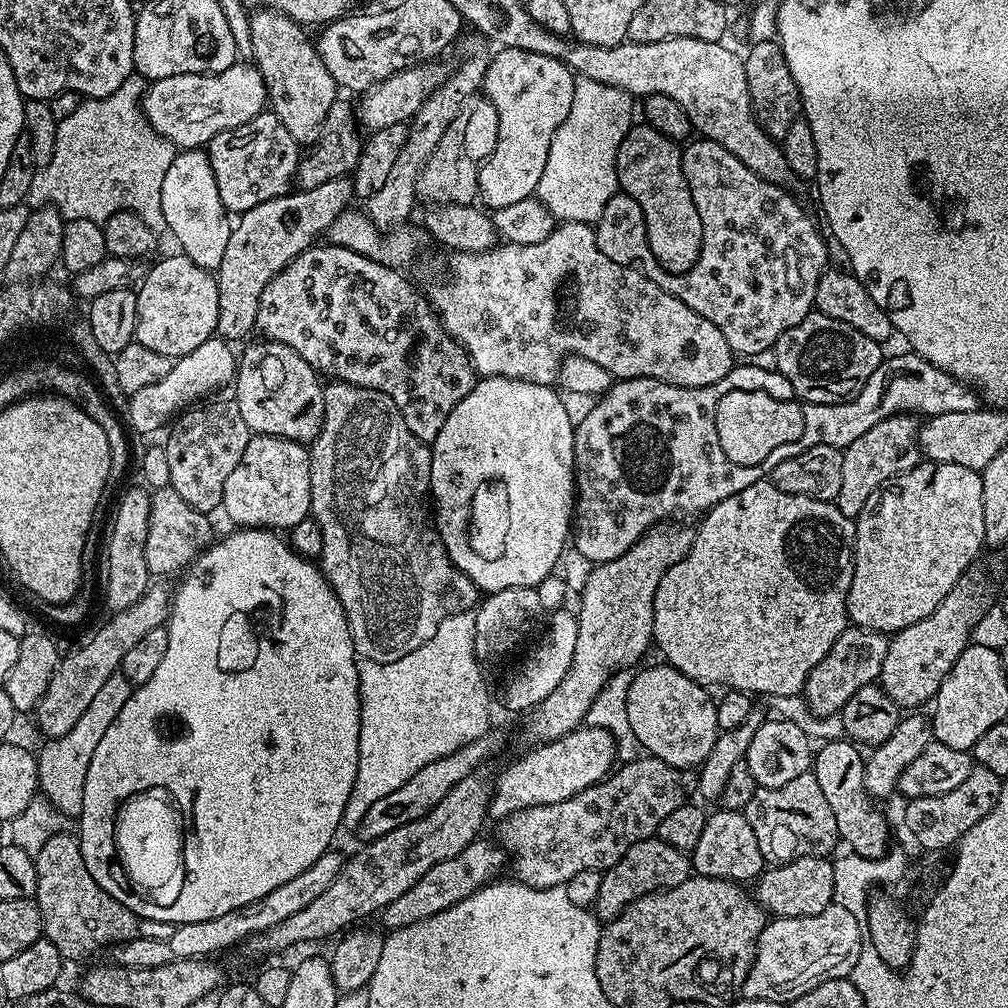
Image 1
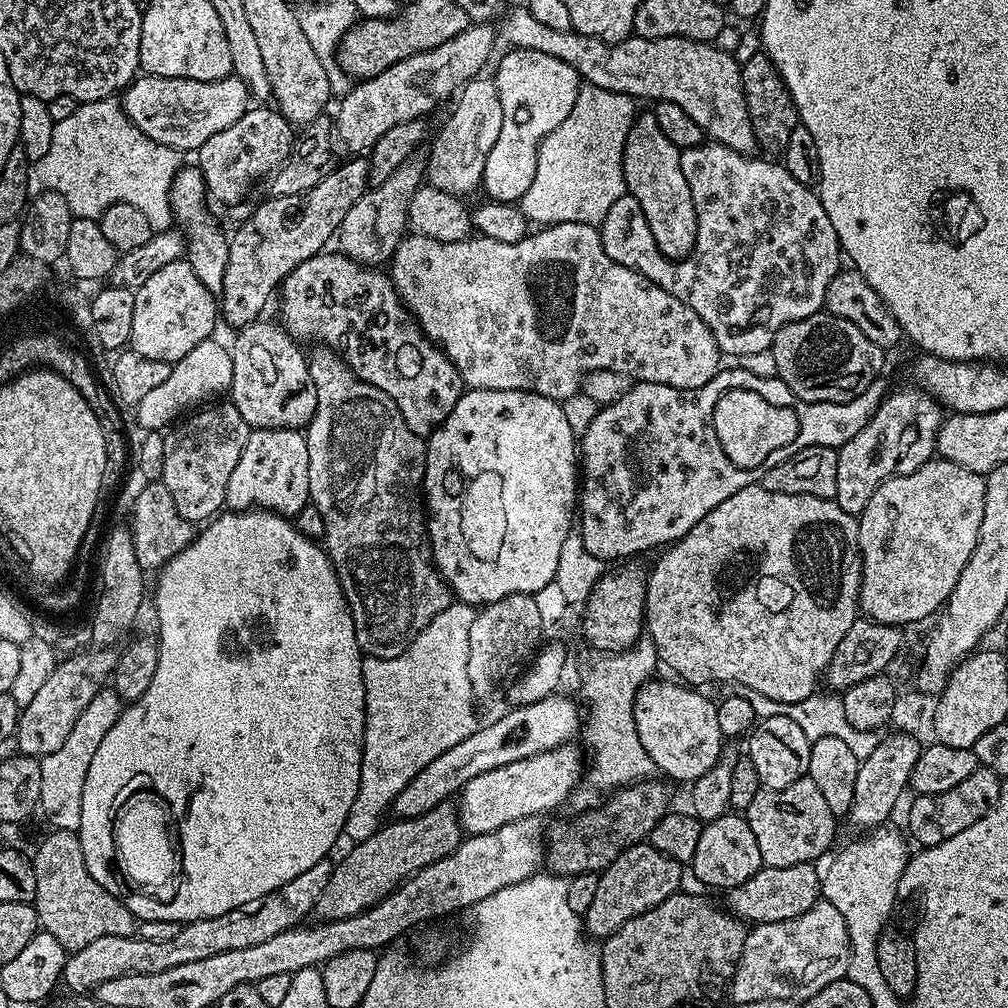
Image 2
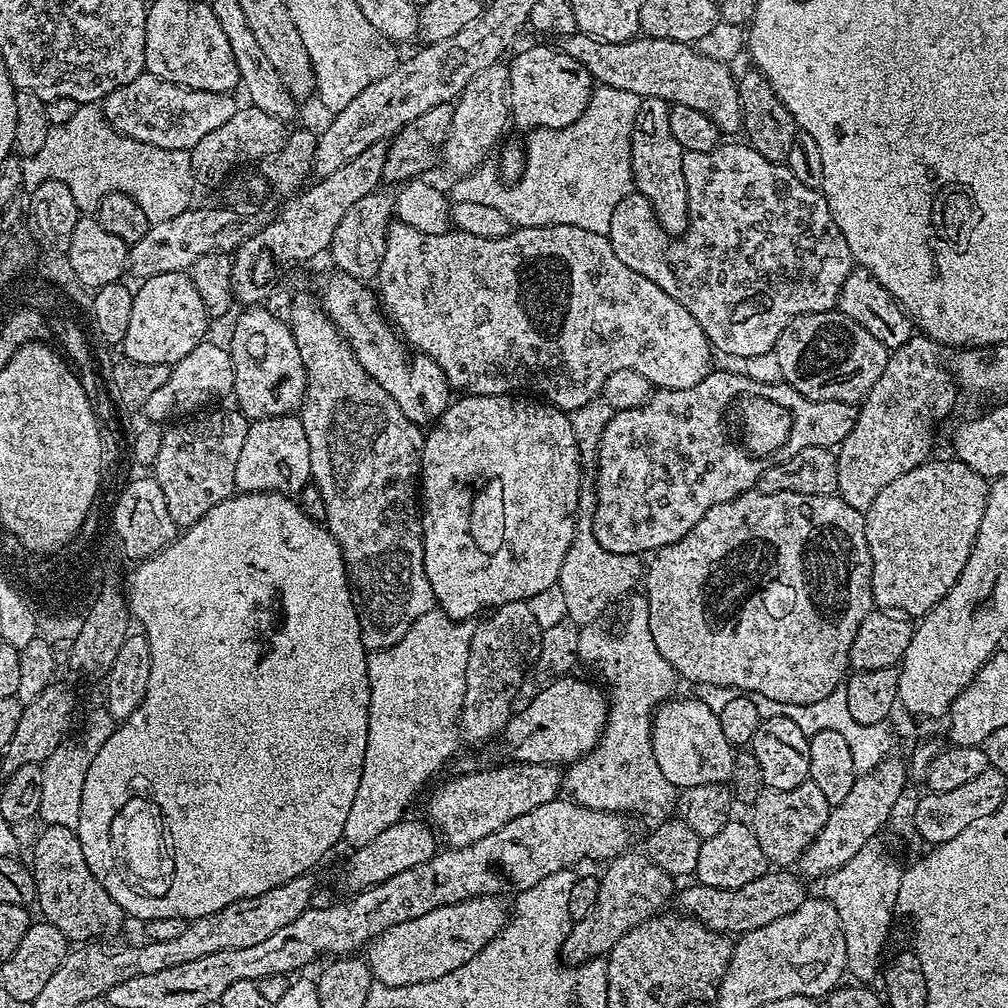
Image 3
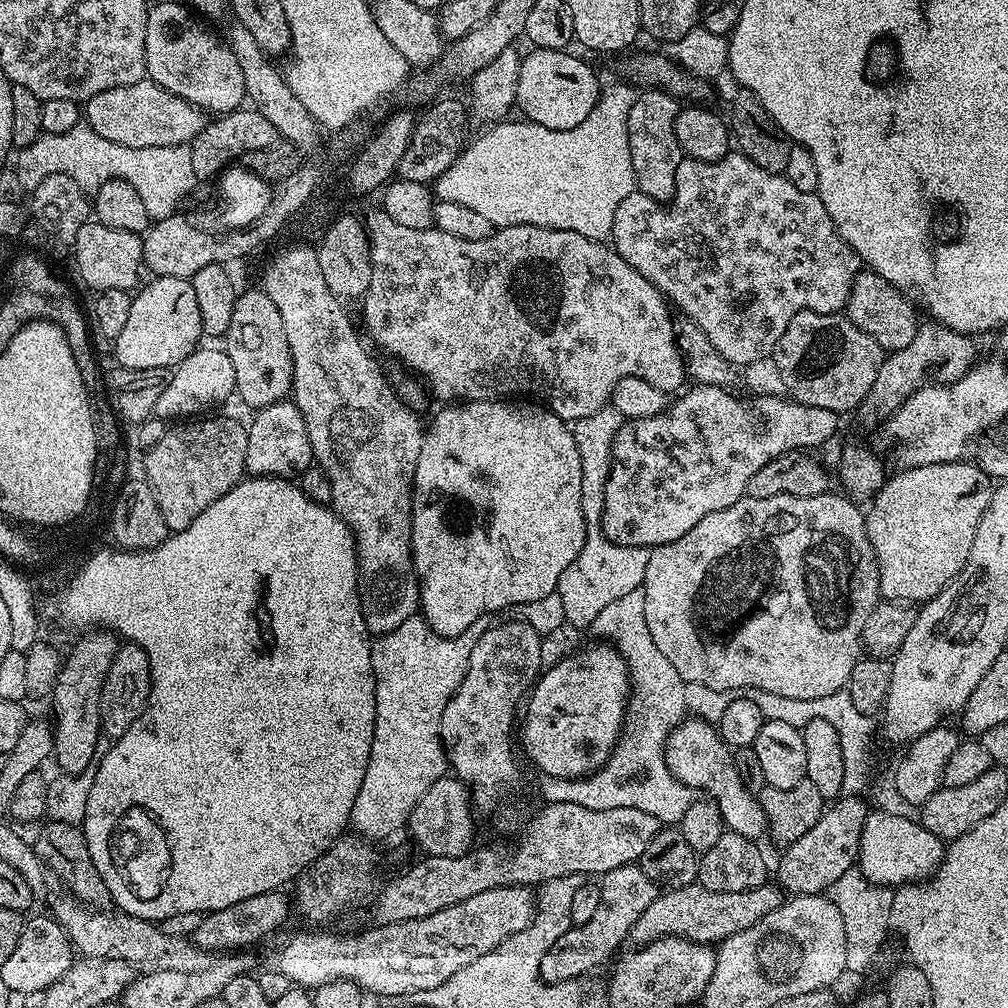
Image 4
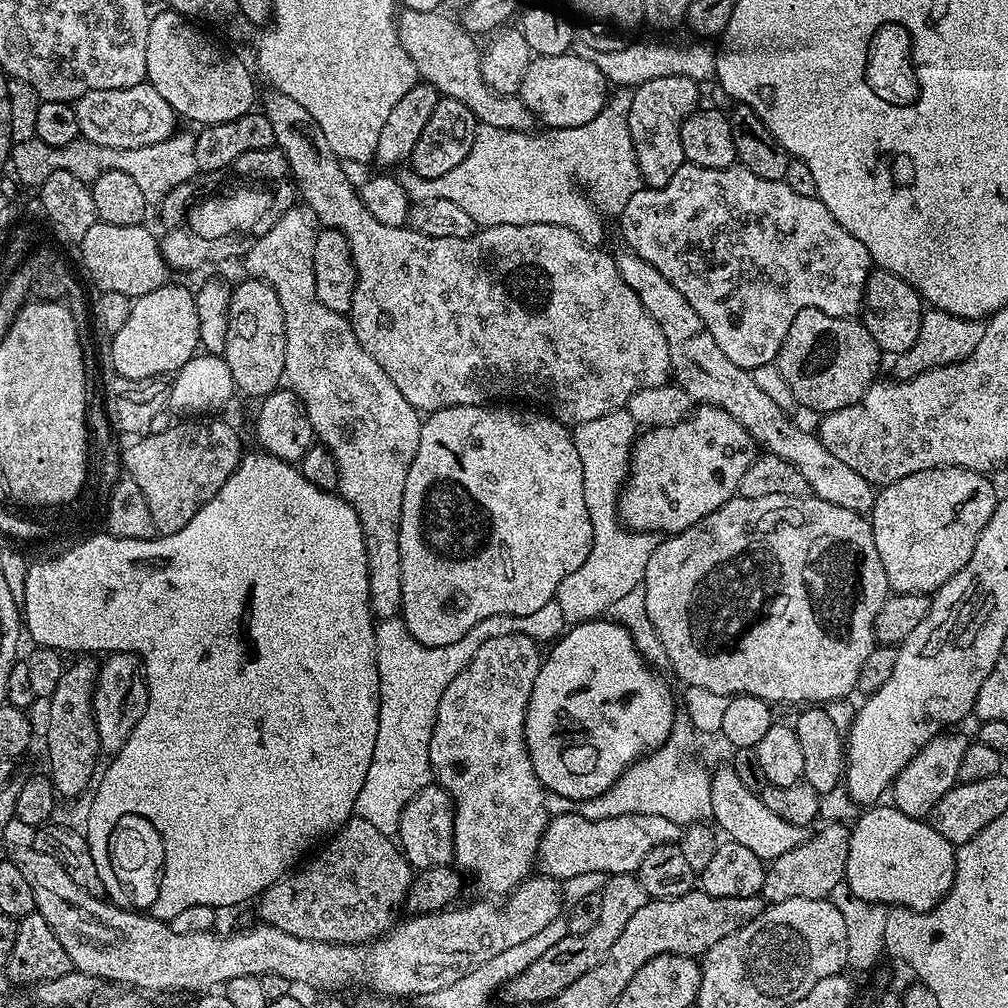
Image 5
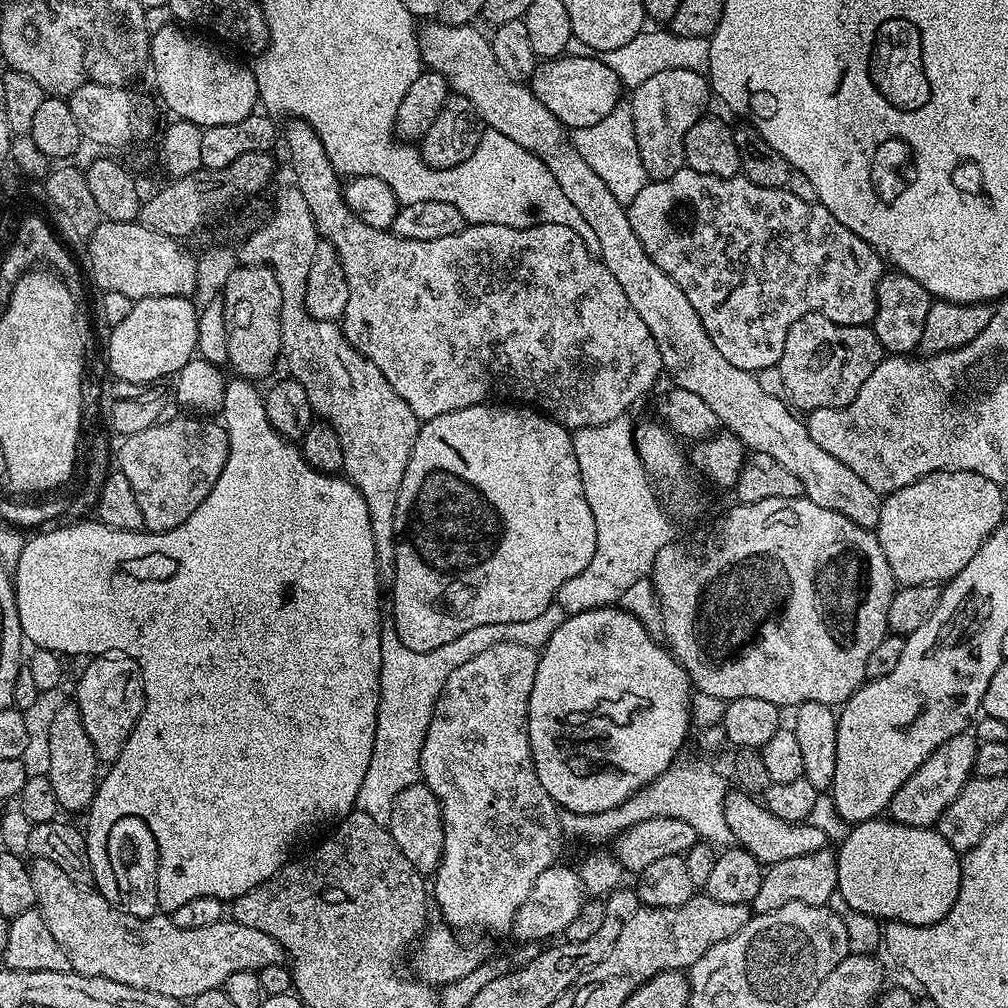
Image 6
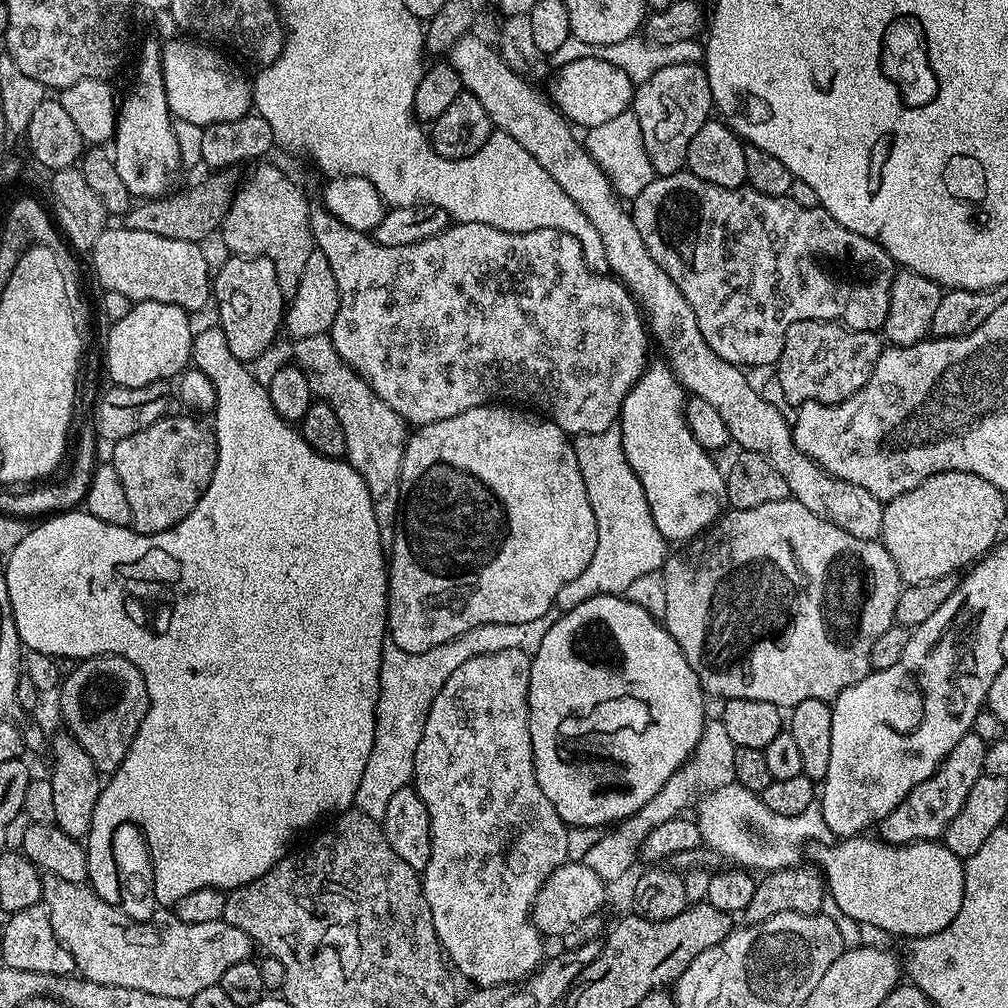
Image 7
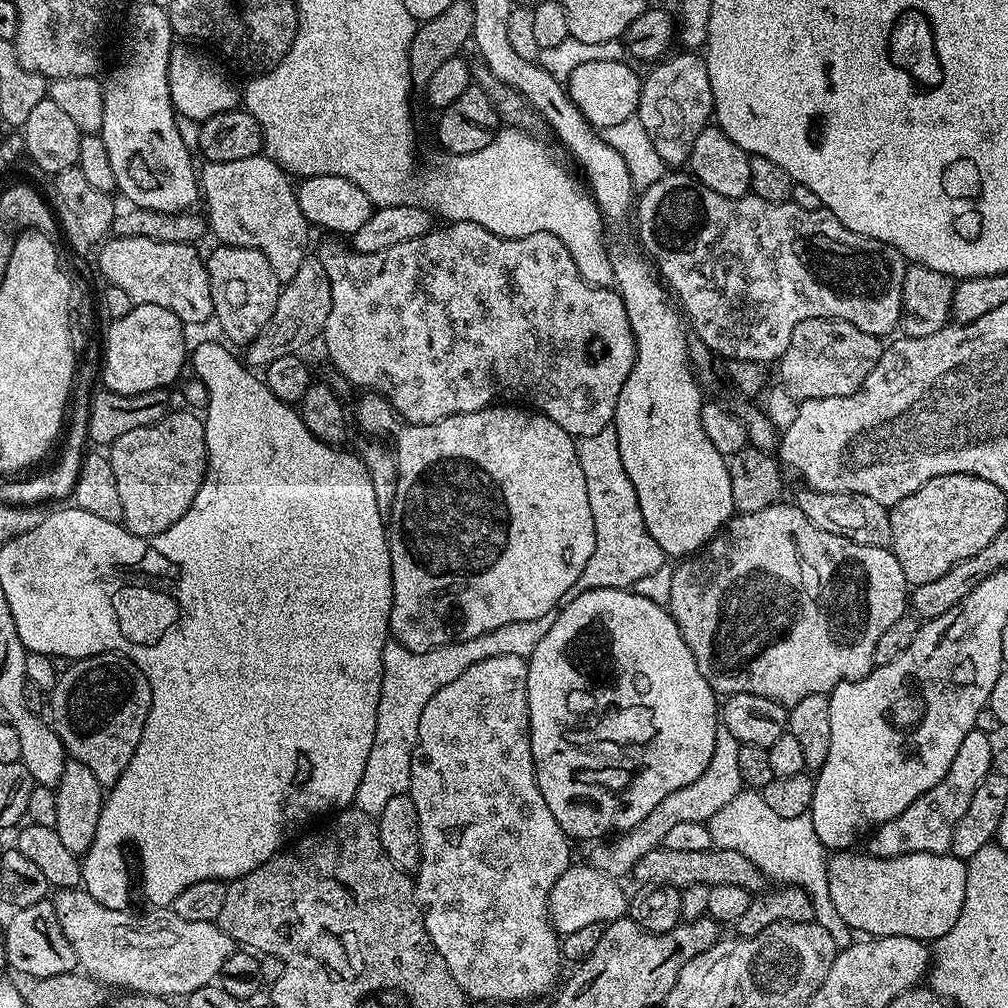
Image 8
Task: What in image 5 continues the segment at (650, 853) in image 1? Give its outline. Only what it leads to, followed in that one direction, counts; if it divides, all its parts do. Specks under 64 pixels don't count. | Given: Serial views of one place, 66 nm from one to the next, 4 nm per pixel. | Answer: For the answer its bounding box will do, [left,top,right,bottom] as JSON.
[506,874,650,1006]

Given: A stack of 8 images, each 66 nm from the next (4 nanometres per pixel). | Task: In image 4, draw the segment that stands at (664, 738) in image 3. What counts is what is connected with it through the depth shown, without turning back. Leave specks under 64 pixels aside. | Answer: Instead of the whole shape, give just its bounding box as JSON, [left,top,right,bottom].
[664,718,768,841]

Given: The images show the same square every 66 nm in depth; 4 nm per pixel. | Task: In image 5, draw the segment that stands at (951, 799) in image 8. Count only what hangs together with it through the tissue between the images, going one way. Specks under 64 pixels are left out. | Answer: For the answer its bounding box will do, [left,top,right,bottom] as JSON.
[891,730,970,820]

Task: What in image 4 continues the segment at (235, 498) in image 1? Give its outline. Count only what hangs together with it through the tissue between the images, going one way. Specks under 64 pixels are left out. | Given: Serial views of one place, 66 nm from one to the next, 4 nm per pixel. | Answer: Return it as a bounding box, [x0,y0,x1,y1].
[246,398,314,477]

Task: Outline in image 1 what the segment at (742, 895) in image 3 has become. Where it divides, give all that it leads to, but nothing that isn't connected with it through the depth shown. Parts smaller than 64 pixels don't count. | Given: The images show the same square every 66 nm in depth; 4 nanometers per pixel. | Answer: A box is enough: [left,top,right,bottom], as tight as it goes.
[754,856,834,917]

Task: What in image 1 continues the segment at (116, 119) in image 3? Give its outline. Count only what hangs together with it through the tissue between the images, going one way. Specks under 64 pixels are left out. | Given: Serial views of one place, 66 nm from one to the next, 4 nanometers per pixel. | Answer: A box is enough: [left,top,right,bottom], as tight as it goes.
[142,62,268,149]

